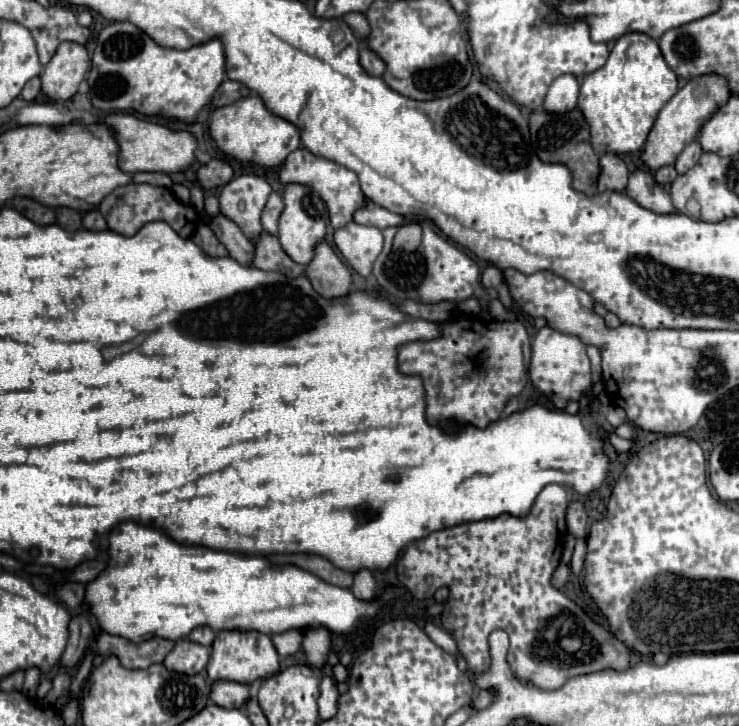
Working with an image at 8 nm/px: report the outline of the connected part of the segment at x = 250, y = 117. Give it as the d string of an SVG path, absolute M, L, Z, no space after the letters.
M247 96L237 100L235 104L213 110L209 134L215 138L217 146L225 154L237 160L255 162L267 168L283 164L285 156L301 146L301 130L293 122L287 122L275 116L273 112L269 112L259 96Z

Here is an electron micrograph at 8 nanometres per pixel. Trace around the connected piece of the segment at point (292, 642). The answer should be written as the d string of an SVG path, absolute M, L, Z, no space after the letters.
M293 630L293 632L283 632L281 636L273 636L271 640L273 640L279 656L289 656L289 654L295 654L299 650L301 638L303 638L303 634Z

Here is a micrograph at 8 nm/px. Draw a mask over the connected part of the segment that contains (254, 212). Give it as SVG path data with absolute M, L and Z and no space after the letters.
M243 174L233 178L219 194L221 214L229 216L243 234L253 240L261 228L261 212L269 198L271 186L265 178L255 174Z

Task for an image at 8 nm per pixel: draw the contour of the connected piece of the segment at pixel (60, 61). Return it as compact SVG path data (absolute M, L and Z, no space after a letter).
M61 42L43 72L43 94L51 100L69 100L89 70L89 54L77 42Z

